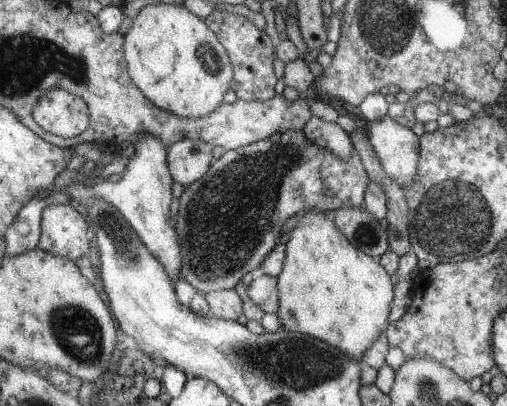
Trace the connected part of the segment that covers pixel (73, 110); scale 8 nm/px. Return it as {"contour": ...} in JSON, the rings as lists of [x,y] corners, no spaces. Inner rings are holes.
{"contour":[[[58,87],[42,93],[33,116],[44,131],[63,138],[76,137],[89,126],[89,111],[84,101]]]}

